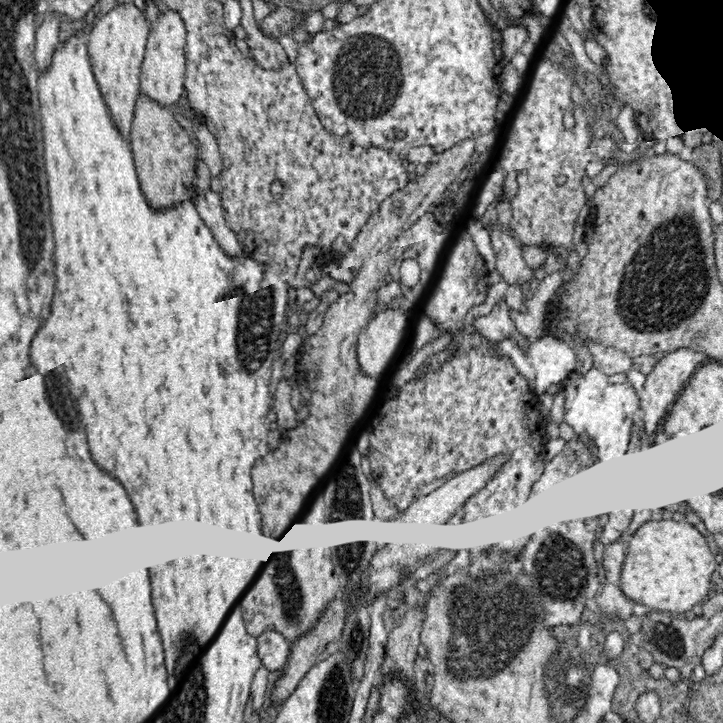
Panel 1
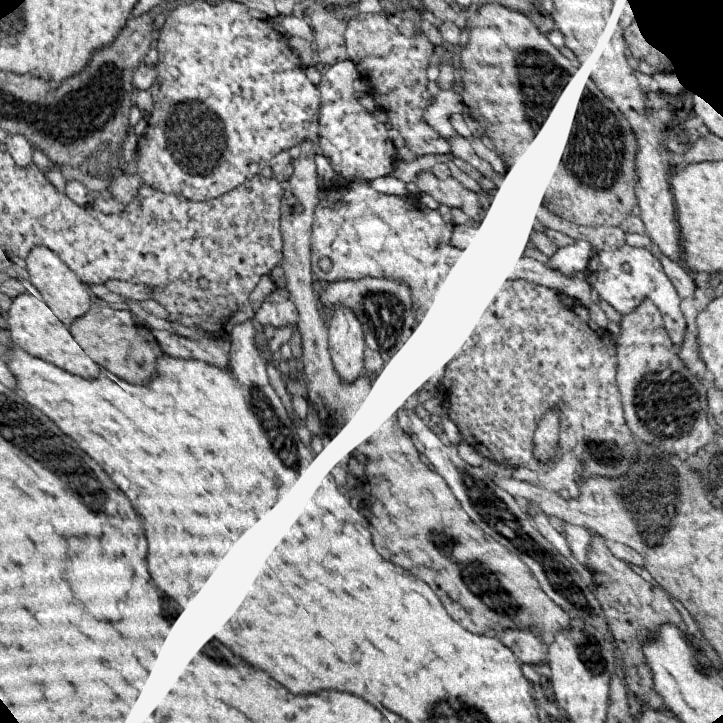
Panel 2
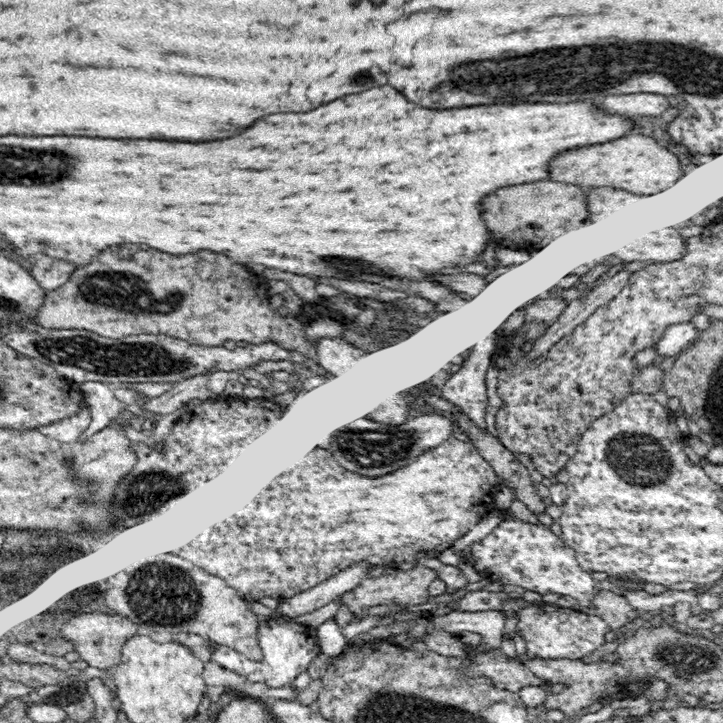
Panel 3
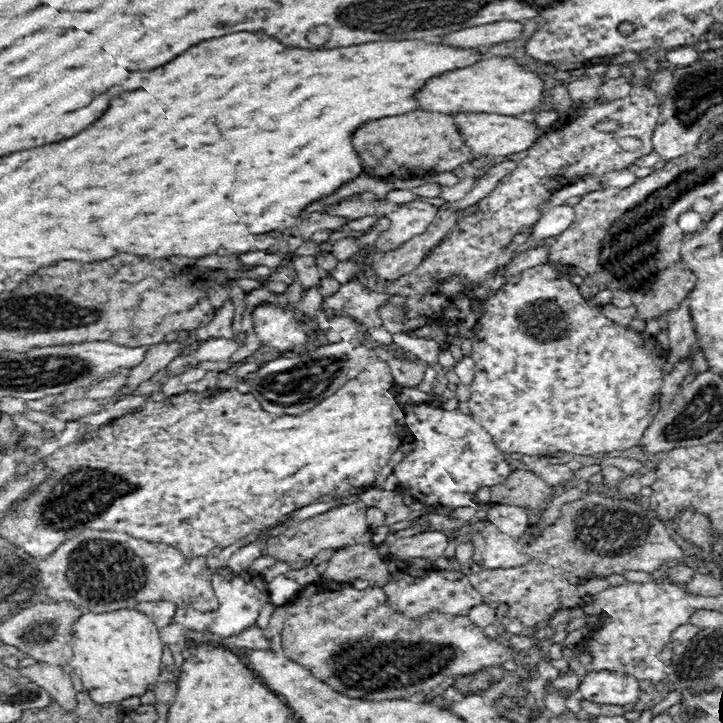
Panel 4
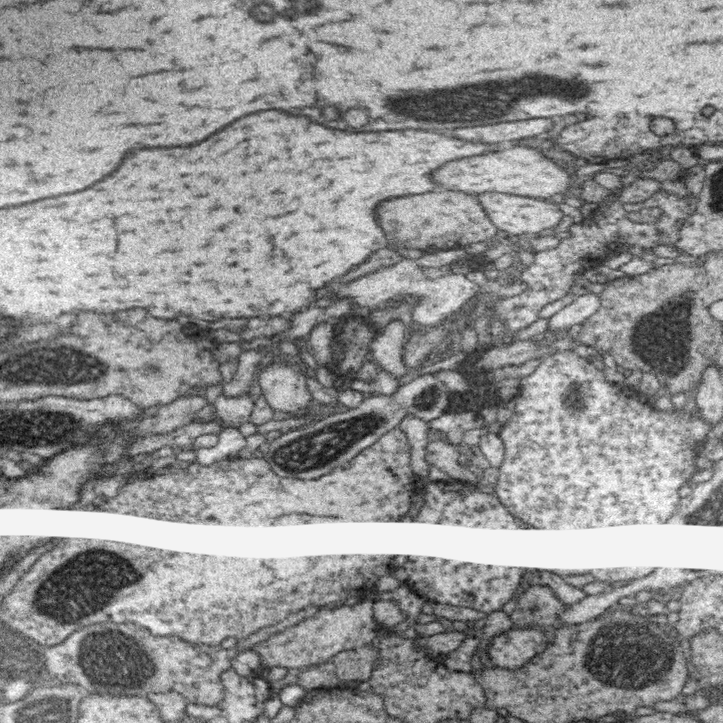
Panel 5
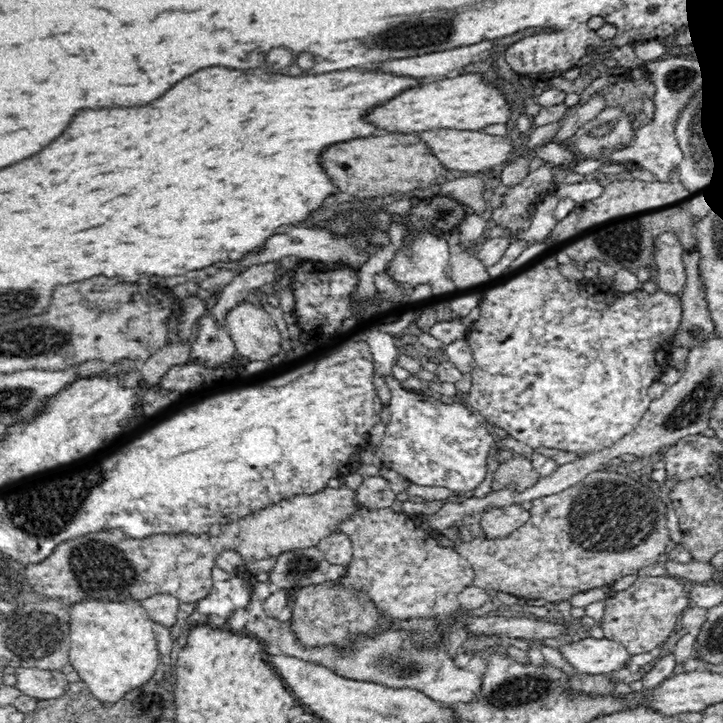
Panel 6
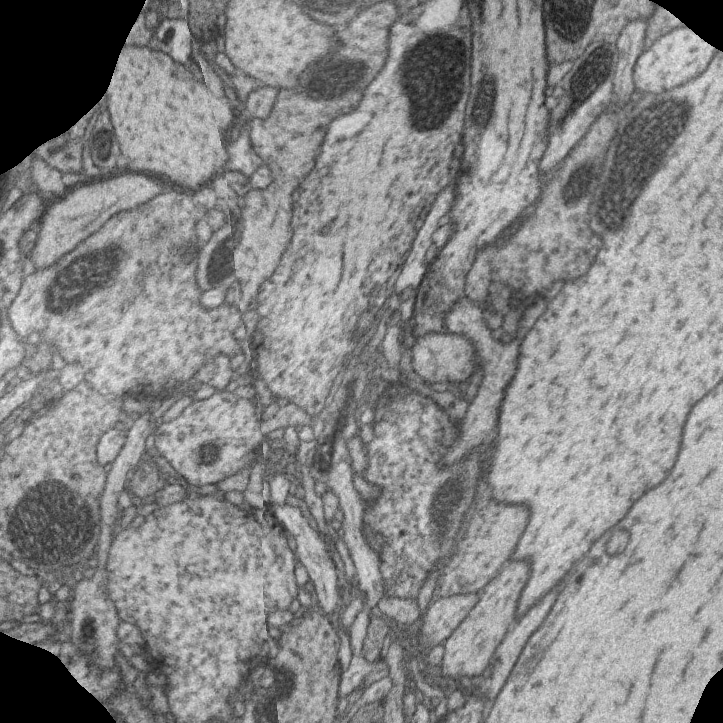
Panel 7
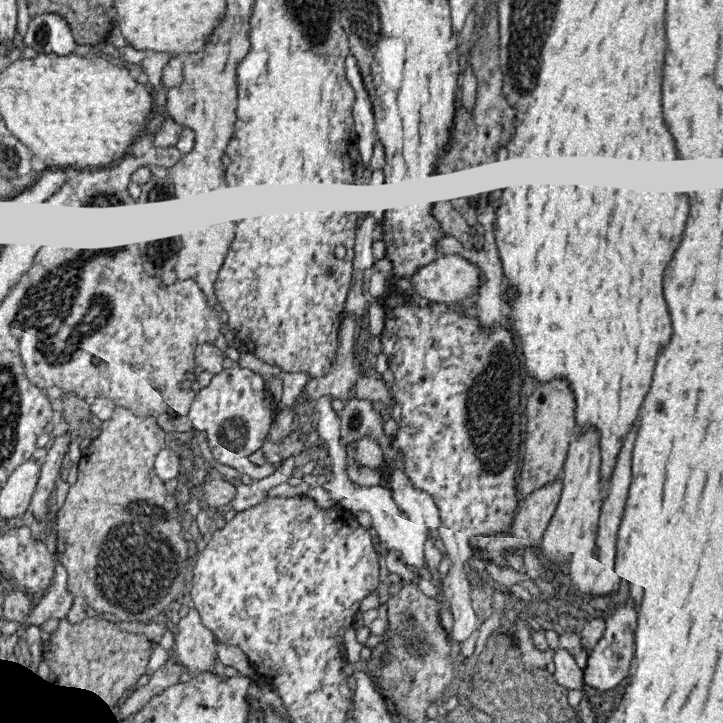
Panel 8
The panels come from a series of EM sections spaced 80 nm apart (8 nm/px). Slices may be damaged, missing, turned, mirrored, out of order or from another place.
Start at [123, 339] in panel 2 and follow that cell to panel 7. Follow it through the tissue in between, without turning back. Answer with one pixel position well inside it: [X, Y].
[493, 534]

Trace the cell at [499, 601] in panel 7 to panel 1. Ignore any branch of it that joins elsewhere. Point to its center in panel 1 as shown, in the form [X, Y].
[117, 43]

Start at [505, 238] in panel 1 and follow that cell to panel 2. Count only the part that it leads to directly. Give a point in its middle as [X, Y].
[451, 191]

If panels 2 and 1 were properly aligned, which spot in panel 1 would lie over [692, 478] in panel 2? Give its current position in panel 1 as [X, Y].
[535, 649]

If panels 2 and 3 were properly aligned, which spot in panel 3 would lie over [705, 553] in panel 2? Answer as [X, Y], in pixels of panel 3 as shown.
[22, 491]

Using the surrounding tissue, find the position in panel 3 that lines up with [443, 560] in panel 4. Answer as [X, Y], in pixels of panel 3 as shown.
[499, 636]

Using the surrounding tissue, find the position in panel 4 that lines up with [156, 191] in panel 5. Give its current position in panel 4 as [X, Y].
[135, 135]

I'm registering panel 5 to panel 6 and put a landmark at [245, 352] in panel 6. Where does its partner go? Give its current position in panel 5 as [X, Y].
[267, 400]

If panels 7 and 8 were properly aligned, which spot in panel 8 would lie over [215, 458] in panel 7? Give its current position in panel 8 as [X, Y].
[239, 439]

